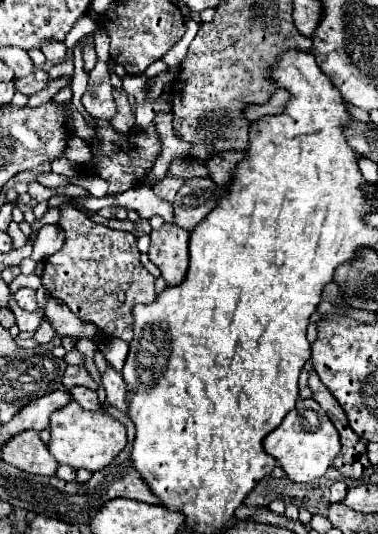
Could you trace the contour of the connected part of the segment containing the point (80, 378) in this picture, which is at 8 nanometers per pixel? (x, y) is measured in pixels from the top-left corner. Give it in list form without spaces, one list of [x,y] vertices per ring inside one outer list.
[[[68,365],[62,383],[64,383],[66,389],[72,389],[72,387],[76,387],[76,385],[84,385],[84,387],[88,387],[88,389],[92,389],[92,391],[98,389],[98,383],[90,377],[90,373],[88,373],[84,367],[70,367],[70,365]]]

